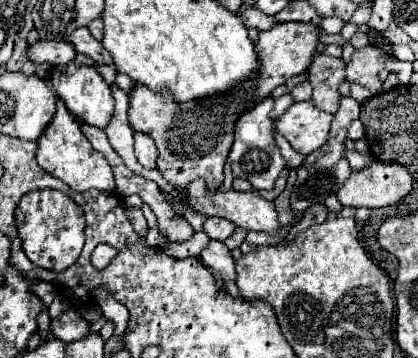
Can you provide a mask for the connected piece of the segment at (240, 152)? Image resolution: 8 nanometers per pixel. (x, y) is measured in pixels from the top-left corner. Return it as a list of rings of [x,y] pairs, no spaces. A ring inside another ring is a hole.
[[[267,97],[263,101],[257,103],[255,109],[251,111],[245,111],[237,125],[235,125],[235,143],[229,151],[229,159],[231,159],[231,167],[233,167],[233,175],[235,177],[243,177],[243,179],[249,179],[253,189],[261,191],[261,189],[273,189],[273,183],[275,179],[279,177],[279,173],[287,167],[281,153],[279,153],[279,147],[273,139],[273,131],[275,131],[275,121],[269,117],[273,109],[273,99]]]

